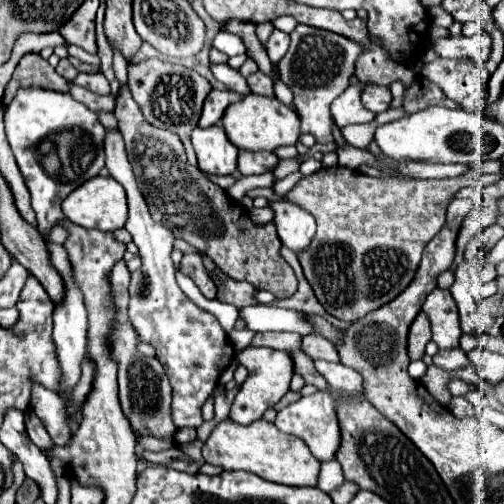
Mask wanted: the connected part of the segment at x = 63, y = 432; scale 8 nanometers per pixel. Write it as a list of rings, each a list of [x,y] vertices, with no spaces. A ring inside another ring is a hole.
[[[34,382],[30,404],[32,404],[34,412],[38,414],[38,418],[44,422],[48,434],[52,436],[52,442],[56,446],[64,446],[72,436],[72,428],[68,424],[68,416],[64,412],[64,406],[62,406],[62,400],[58,398],[58,394],[50,392],[44,386],[38,386],[38,382]]]

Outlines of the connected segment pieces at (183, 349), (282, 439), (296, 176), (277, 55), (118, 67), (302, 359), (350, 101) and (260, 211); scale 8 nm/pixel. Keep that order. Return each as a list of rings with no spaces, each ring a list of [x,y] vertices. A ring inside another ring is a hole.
[[[106,132],[106,168],[110,176],[122,184],[128,196],[128,222],[126,230],[132,234],[134,244],[142,256],[142,268],[132,272],[130,280],[130,304],[128,320],[134,326],[140,342],[148,342],[156,350],[156,358],[162,362],[172,384],[172,418],[178,428],[202,424],[202,404],[208,400],[218,384],[222,372],[234,360],[234,346],[216,320],[214,314],[198,308],[176,284],[174,264],[170,260],[174,234],[150,218],[148,206],[138,190],[132,166],[126,158],[120,132]],[[148,326],[148,336],[146,336]]]
[[[224,418],[204,442],[202,456],[208,464],[222,466],[224,470],[246,470],[264,480],[286,486],[316,486],[320,472],[320,462],[310,454],[308,446],[300,438],[280,432],[264,418],[252,422],[250,426],[238,426],[238,422]]]
[[[302,172],[288,174],[284,180],[278,180],[278,182],[274,184],[274,192],[276,192],[276,194],[280,194],[280,196],[288,194],[288,192],[294,188],[294,184],[296,184],[296,182],[300,182],[300,178],[304,178],[304,174],[302,174]]]
[[[274,30],[272,36],[270,36],[270,40],[268,40],[268,46],[266,46],[272,64],[276,64],[286,54],[288,46],[290,46],[290,34],[280,32],[280,30]]]
[[[114,52],[114,72],[116,72],[116,78],[118,78],[118,82],[120,82],[120,90],[122,90],[122,86],[128,84],[126,68],[128,68],[128,64],[126,64],[126,60],[122,58],[122,54]]]
[[[294,350],[294,352],[290,352],[290,356],[292,356],[292,362],[294,362],[294,372],[300,374],[306,380],[306,384],[314,384],[318,390],[326,388],[326,382],[318,374],[318,370],[314,368],[312,358],[308,358],[302,350]]]
[[[364,84],[346,88],[344,94],[332,102],[330,106],[332,117],[340,128],[349,124],[365,124],[374,120],[376,115],[365,109],[361,103],[362,86]]]
[[[252,208],[250,218],[258,224],[268,224],[268,222],[274,220],[274,212],[270,208]]]

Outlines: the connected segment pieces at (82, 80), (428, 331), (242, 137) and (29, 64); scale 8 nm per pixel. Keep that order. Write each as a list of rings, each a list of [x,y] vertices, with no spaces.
[[[80,72],[74,80],[74,84],[94,92],[94,94],[100,94],[100,96],[108,96],[110,94],[110,84],[106,80],[106,76],[102,72],[94,72],[94,74],[84,74]]]
[[[420,312],[412,326],[410,326],[410,332],[408,332],[408,356],[412,360],[416,358],[422,358],[424,354],[424,348],[428,344],[428,340],[432,338],[432,326],[430,326],[430,320],[426,316],[426,312]]]
[[[248,94],[234,106],[226,108],[226,114],[222,116],[222,126],[226,130],[228,140],[238,148],[238,150],[248,150],[248,152],[274,152],[280,146],[290,146],[296,144],[300,138],[300,118],[298,114],[284,106],[278,98],[264,98],[258,94]]]
[[[28,54],[20,60],[12,80],[8,82],[2,102],[8,106],[20,88],[42,88],[68,94],[70,84],[62,76],[58,76],[56,70],[40,58],[40,54]]]

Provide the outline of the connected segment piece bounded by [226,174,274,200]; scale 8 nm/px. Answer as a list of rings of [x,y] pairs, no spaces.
[[[272,174],[246,176],[246,178],[240,178],[232,188],[228,188],[226,194],[228,194],[232,200],[240,200],[240,198],[244,198],[250,190],[254,190],[254,188],[266,188],[266,186],[272,186],[272,184],[274,184],[274,176],[272,176]]]

